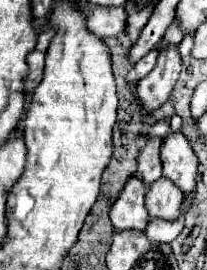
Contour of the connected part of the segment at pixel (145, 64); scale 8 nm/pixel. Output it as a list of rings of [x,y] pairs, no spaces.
[[[152,49],[148,55],[144,55],[144,57],[134,65],[134,69],[126,75],[126,79],[128,79],[130,83],[136,83],[136,81],[140,81],[142,77],[146,77],[146,75],[154,69],[156,57],[158,57],[158,49]]]

